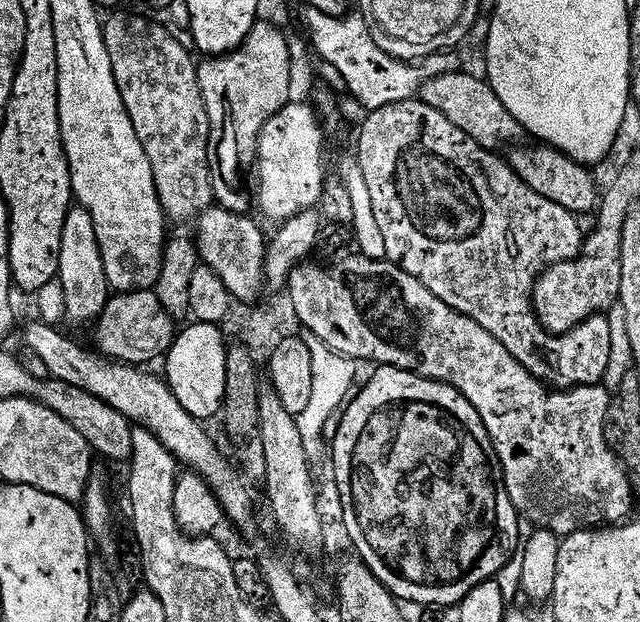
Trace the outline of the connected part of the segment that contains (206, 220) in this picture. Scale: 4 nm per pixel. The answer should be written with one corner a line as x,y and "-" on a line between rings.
207,206
194,222
194,237
199,257
203,265
214,268
222,276
222,284
232,294
233,299
252,300
262,289
264,277
264,250
266,234
263,234
244,212
228,210
225,206

